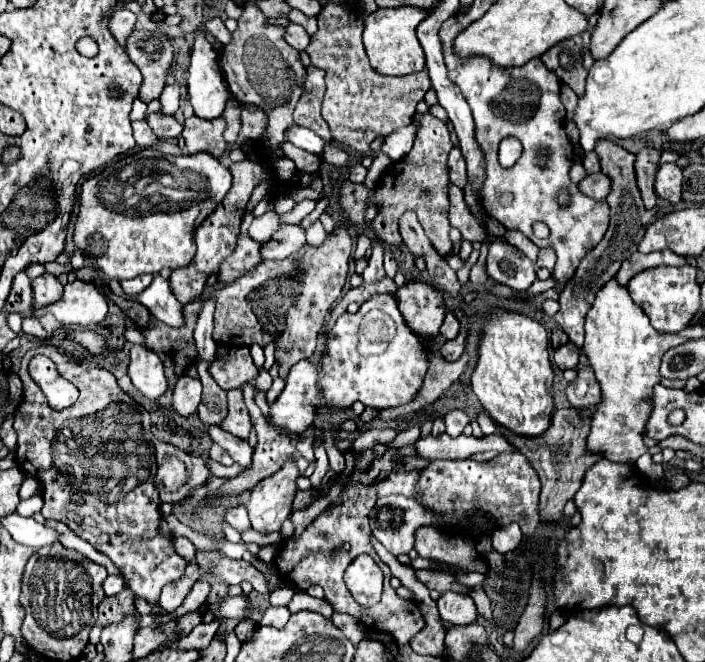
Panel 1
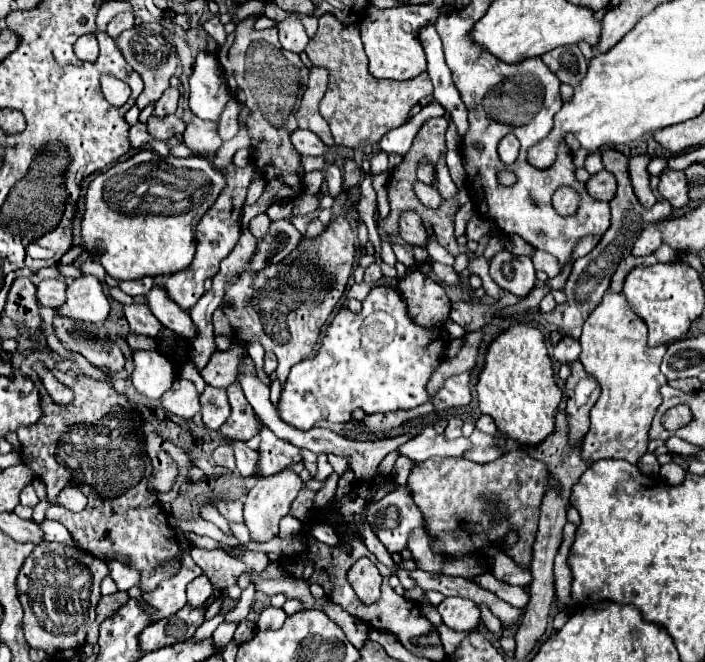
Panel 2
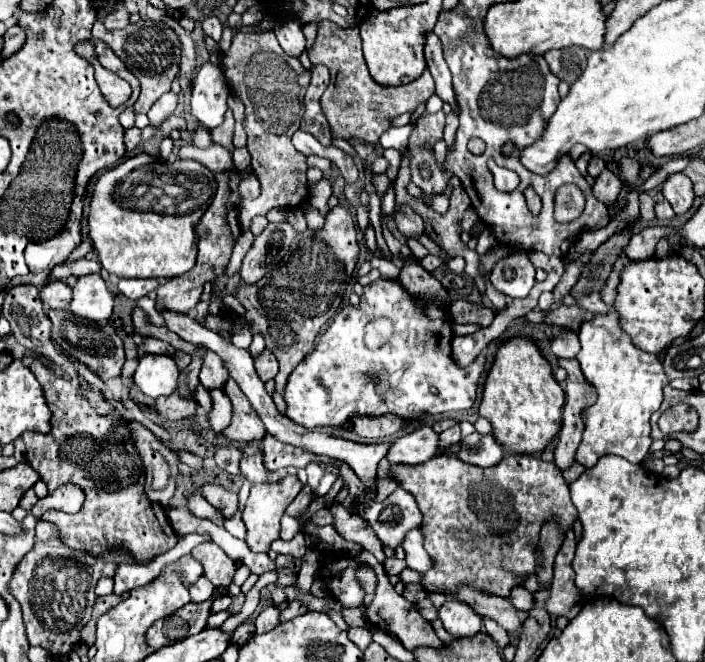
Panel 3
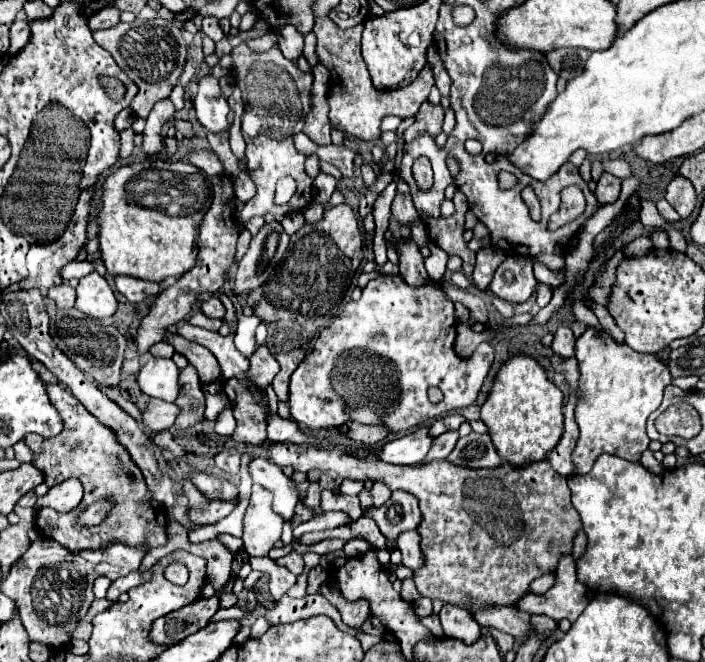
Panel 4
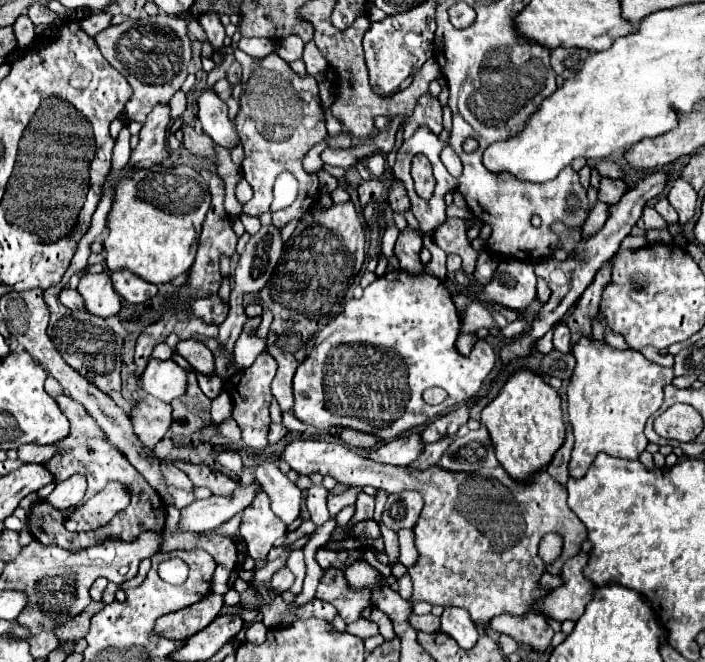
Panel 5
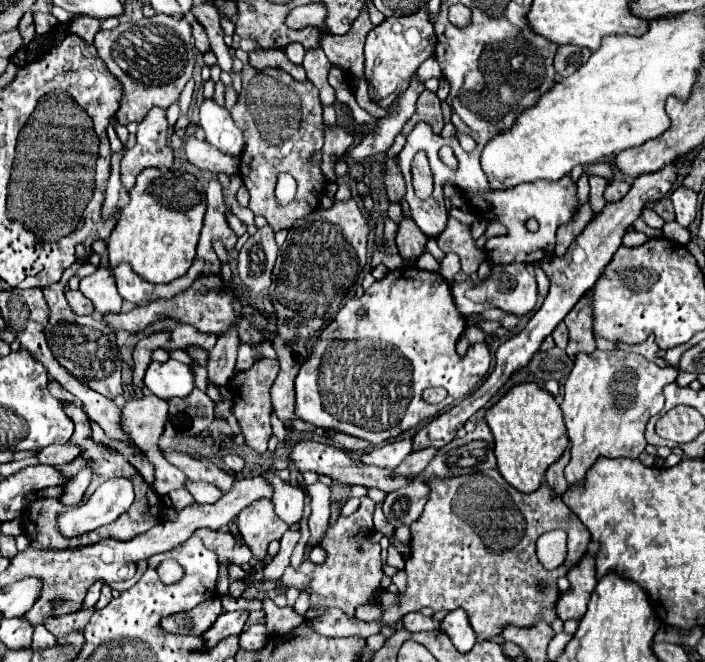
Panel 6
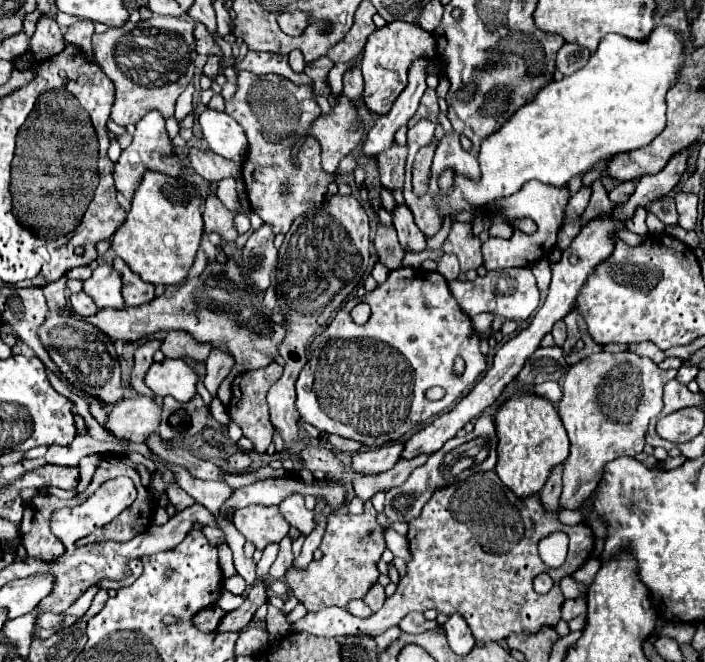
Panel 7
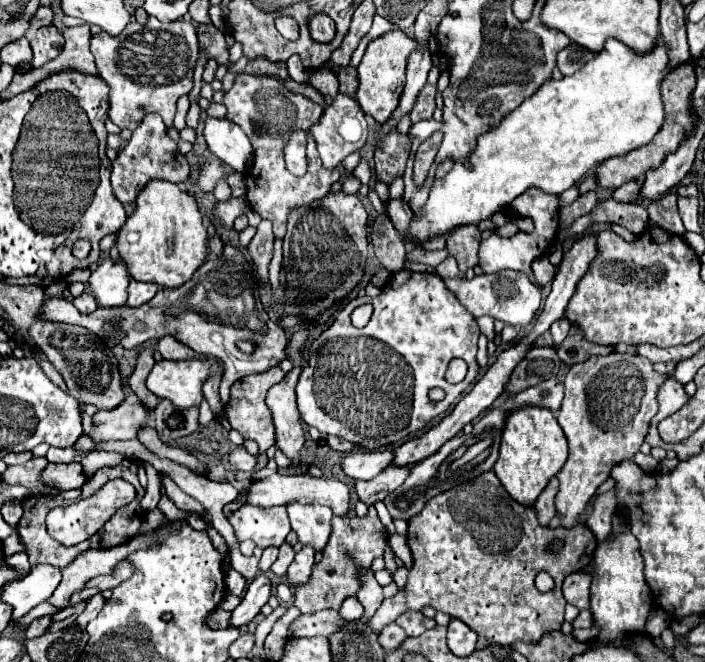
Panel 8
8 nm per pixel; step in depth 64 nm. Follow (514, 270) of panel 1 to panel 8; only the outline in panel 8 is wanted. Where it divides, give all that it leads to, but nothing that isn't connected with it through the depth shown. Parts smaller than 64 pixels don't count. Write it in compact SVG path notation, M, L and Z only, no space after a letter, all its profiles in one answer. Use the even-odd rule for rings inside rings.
M522 272L480 274L480 276L474 276L472 280L468 280L468 278L446 278L444 282L446 282L448 290L452 290L456 294L460 304L470 314L474 314L476 318L486 314L486 316L502 320L504 324L510 324L510 326L528 326L532 322L532 318L536 316L540 304L542 304L540 290Z

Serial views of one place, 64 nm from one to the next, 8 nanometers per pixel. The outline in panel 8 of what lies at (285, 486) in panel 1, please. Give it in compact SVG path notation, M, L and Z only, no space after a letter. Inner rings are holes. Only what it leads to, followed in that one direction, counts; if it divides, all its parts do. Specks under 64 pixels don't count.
M244 504L228 518L228 522L232 524L238 542L254 540L256 546L260 548L268 546L280 548L288 532L292 530L284 506L262 508L262 506Z

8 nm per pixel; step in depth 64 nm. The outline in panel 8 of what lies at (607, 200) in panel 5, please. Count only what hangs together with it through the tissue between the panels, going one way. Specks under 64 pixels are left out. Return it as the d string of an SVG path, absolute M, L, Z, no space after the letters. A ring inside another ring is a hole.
M632 180L632 182L626 182L620 188L616 188L614 200L616 202L638 202L640 200L640 182Z

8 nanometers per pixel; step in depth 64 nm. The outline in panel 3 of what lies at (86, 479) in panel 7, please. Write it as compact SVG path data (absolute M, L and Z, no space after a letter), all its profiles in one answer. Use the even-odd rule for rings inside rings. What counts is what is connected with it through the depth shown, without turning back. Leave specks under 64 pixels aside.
M64 484L60 488L56 488L54 492L50 492L46 498L40 498L36 502L36 506L32 508L32 514L36 518L42 516L42 512L56 508L62 512L78 512L84 504L84 492L80 486L76 484Z

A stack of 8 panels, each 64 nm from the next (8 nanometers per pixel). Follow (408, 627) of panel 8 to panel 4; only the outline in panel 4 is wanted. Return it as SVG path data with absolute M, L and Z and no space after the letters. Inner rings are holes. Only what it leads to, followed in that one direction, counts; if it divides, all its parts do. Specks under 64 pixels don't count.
M430 614L430 616L426 616L426 618L420 618L420 622L422 622L436 638L442 638L442 636L444 636L444 632L442 632L442 628L440 628L440 620L438 620L436 614Z

